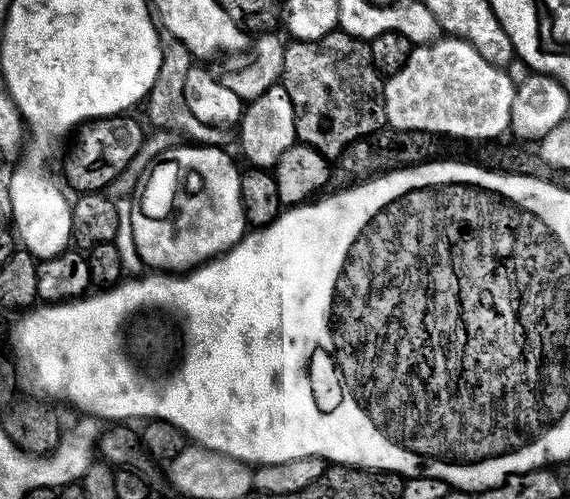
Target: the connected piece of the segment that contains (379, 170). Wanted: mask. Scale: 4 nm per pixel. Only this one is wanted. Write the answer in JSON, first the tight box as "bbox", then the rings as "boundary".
{"bbox":[336,129,439,191],"boundary":[[[383,129],[368,139],[356,141],[336,161],[336,187],[338,191],[350,191],[362,183],[370,183],[382,175],[394,171],[406,171],[409,167],[425,167],[433,164],[438,155],[439,140],[426,131],[396,131]]]}

